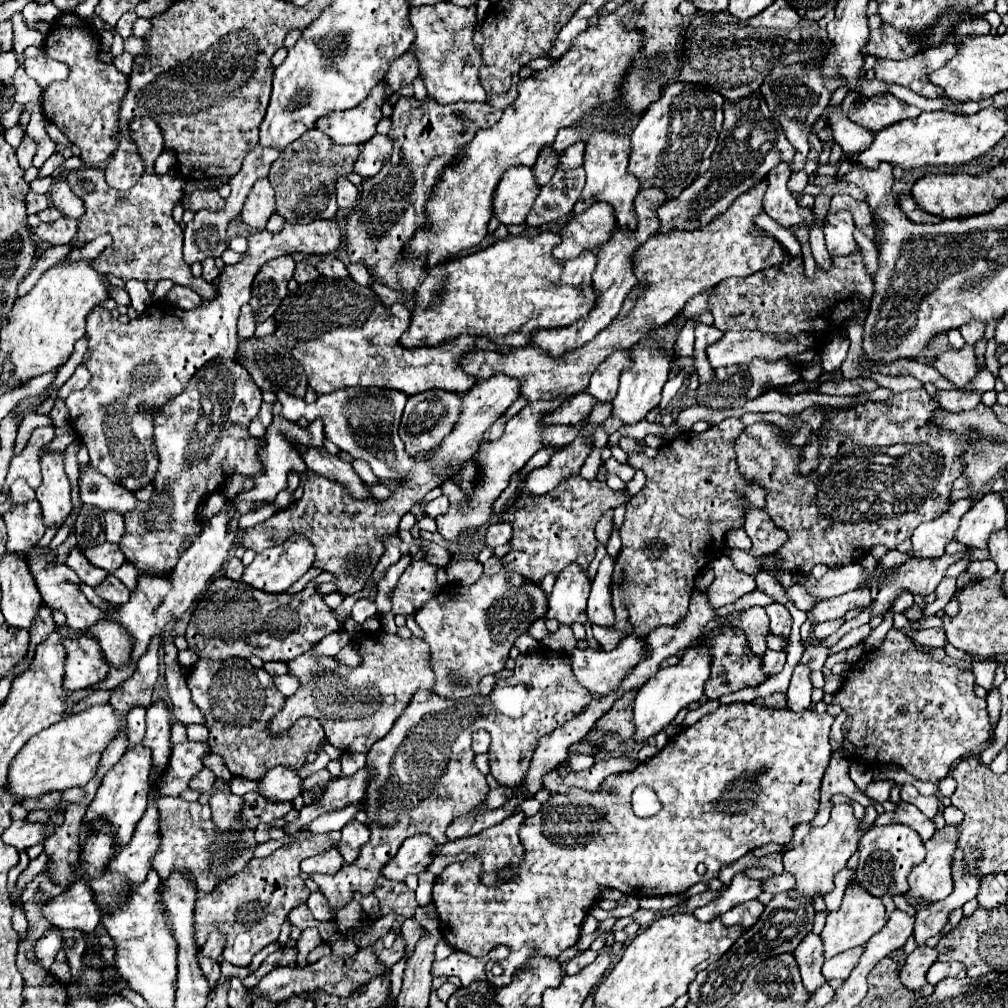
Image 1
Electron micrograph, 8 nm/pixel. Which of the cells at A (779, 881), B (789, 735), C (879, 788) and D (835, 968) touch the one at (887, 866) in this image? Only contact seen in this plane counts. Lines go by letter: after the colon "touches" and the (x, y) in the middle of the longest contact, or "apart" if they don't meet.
A: apart
B: apart
C: apart
D: apart

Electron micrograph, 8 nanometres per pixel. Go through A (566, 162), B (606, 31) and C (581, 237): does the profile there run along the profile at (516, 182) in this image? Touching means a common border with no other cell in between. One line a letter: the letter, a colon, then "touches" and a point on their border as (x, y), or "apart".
A: apart
B: touches (499, 181)
C: apart

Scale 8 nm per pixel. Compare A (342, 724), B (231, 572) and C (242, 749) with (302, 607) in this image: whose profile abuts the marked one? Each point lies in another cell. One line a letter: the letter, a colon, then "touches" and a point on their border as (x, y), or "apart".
A: touches (299, 654)
B: touches (231, 579)
C: touches (224, 659)

